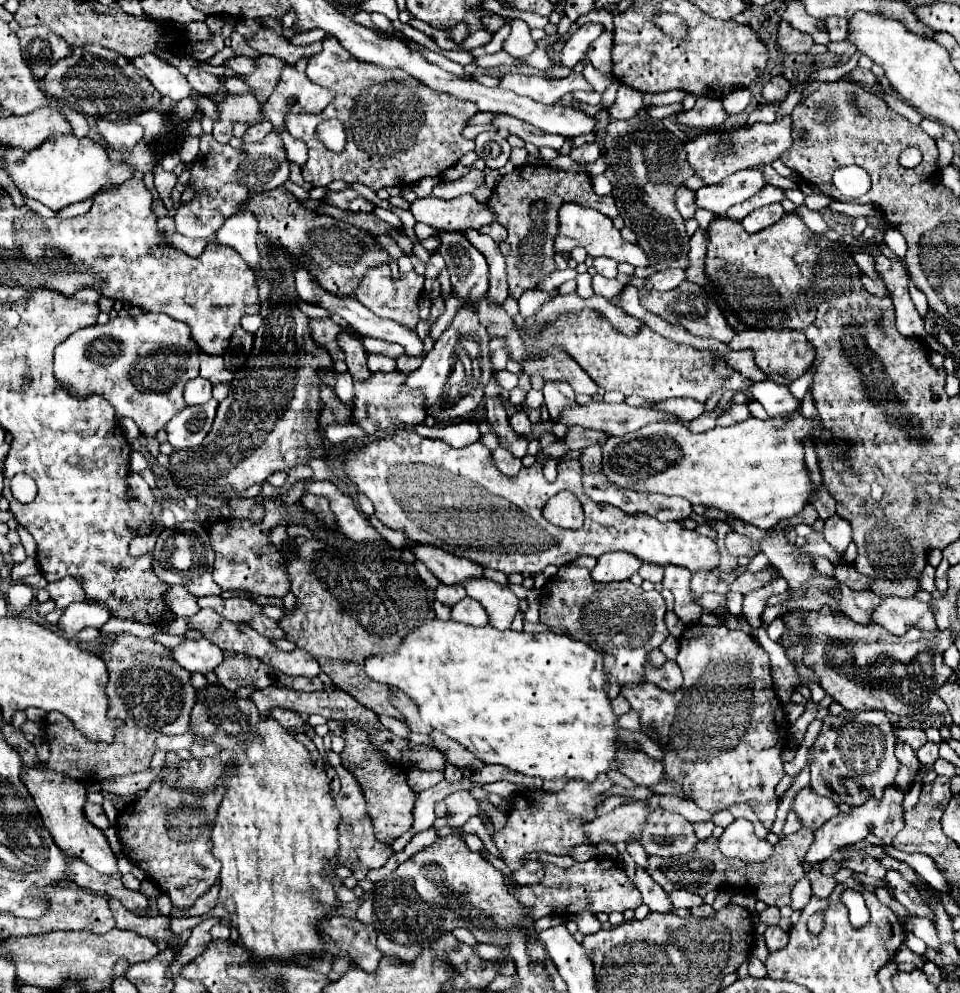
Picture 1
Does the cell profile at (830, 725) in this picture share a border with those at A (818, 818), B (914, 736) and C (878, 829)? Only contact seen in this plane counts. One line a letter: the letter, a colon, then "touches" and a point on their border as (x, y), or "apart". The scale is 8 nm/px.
A: touches (822, 795)
B: touches (895, 734)
C: touches (872, 796)

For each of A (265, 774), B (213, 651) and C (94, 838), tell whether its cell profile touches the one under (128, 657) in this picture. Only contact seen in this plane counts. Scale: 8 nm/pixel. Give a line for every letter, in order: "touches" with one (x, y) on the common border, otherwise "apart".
A: touches (191, 710)
B: touches (177, 662)
C: touches (65, 774)

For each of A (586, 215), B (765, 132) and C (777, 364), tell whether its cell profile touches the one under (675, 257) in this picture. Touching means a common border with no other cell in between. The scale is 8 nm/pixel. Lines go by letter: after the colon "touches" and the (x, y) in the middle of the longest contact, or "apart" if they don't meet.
A: touches (644, 252)
B: touches (686, 159)
C: apart

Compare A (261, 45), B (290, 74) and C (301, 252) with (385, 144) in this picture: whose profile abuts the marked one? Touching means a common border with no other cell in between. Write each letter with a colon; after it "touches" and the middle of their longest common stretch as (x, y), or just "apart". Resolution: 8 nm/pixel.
A: touches (318, 53)
B: touches (322, 86)
C: apart

